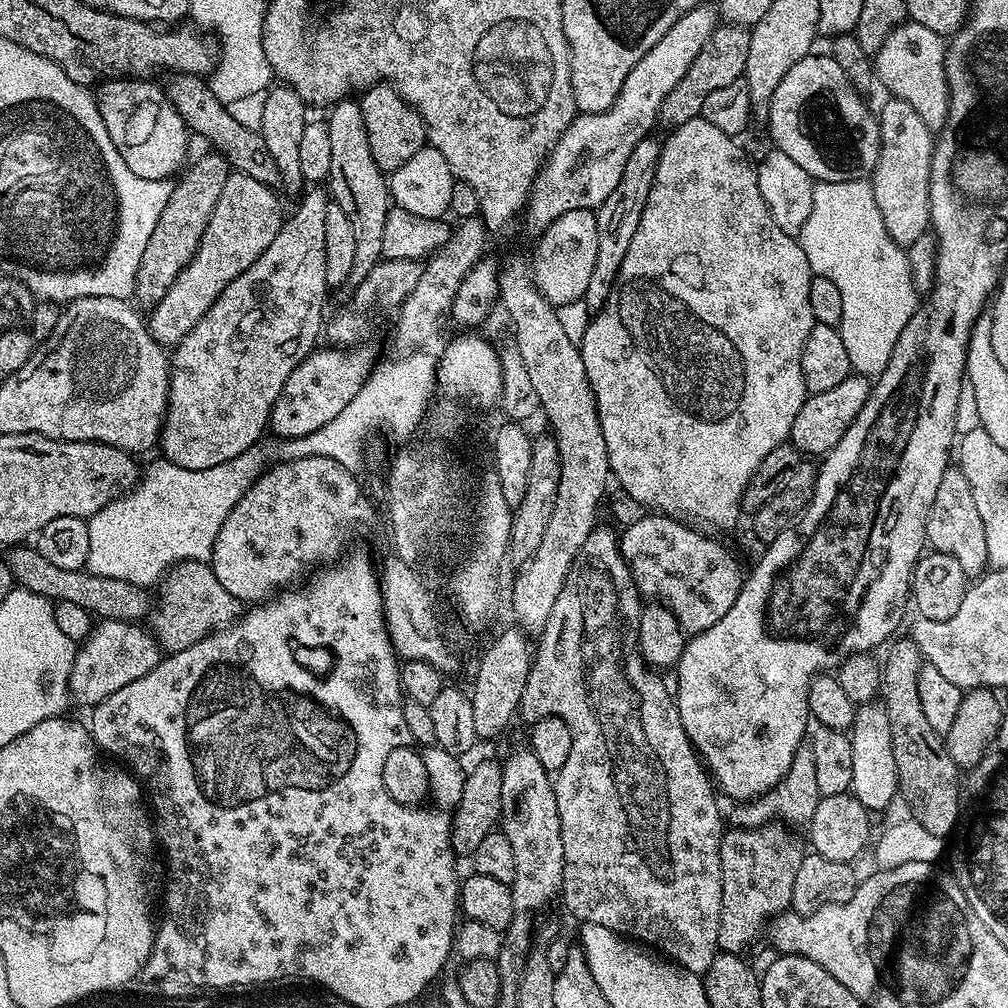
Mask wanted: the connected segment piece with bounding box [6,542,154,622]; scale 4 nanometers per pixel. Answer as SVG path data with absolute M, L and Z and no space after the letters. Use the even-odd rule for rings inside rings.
M21 542L7 549L6 562L12 571L12 579L17 585L30 590L39 596L46 596L55 602L75 602L82 610L91 612L100 620L131 620L140 622L151 613L154 600L148 597L148 588L138 586L134 582L126 582L118 578L102 578L87 570L64 570L42 558L35 546ZM144 616L144 617L143 617Z

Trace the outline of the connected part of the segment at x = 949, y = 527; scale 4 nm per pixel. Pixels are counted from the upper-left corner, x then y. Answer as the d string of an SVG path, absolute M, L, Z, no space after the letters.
M956 466L948 467L946 474L942 474L938 494L934 494L934 506L930 506L924 538L935 551L950 554L950 558L962 566L965 576L969 578L979 577L988 568L986 532L982 527L982 518L978 514L969 483Z

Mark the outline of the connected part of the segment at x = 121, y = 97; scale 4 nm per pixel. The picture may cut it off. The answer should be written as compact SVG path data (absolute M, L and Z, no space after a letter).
M148 78L106 80L95 89L94 95L98 114L102 114L106 122L110 142L118 146L118 154L122 154L126 166L130 166L138 178L166 180L175 177L185 167L189 159L190 133L165 89L152 83L156 82Z

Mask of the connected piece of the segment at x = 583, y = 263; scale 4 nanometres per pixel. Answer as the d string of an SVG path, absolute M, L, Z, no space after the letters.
M593 209L570 210L540 233L530 259L530 275L540 293L554 306L583 300L594 258L598 255L598 222Z

